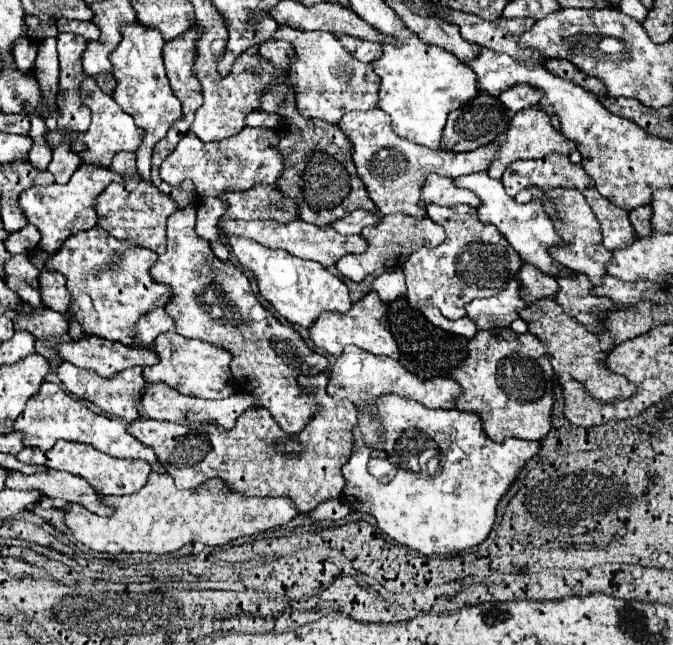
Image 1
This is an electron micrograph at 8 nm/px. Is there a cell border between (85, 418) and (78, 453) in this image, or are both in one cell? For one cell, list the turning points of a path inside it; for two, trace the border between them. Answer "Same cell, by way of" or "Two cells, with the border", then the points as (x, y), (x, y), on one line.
Two cells, with the border (52, 447), (58, 443), (58, 440), (67, 440), (68, 442), (90, 445), (92, 448), (106, 454)

